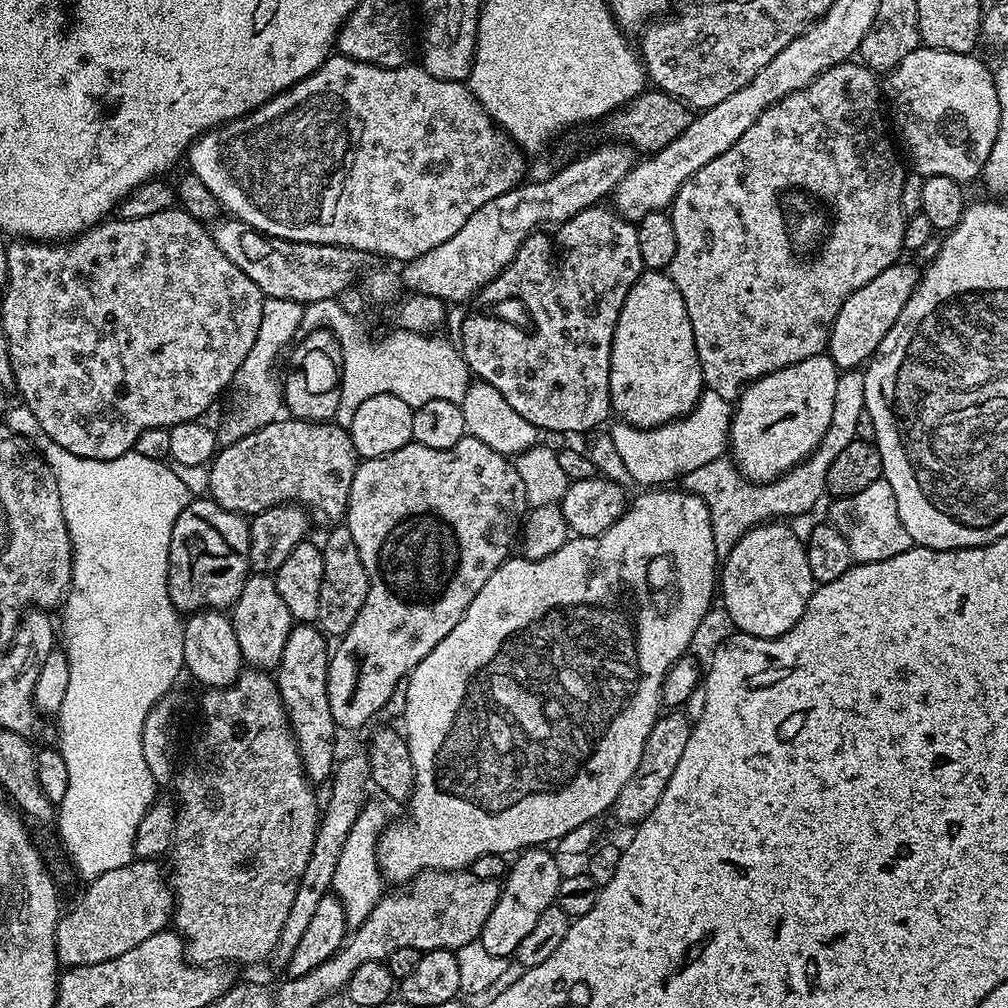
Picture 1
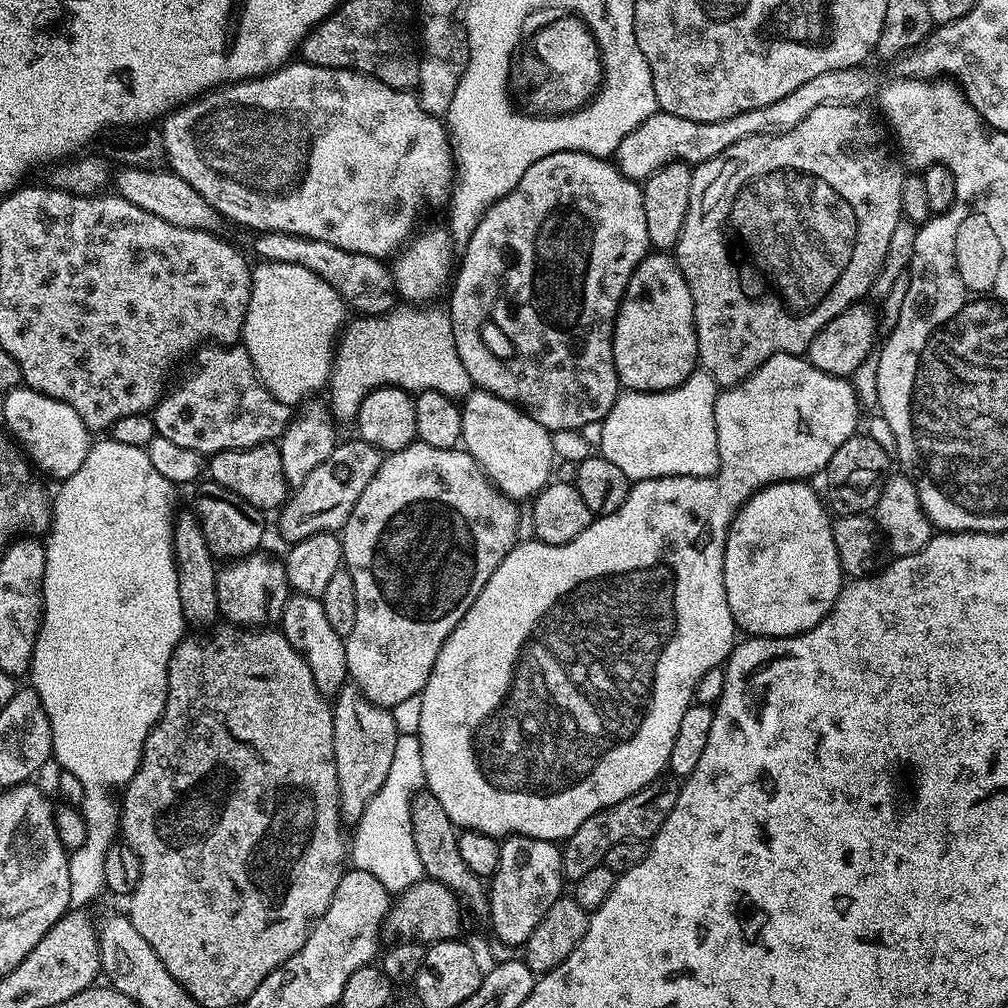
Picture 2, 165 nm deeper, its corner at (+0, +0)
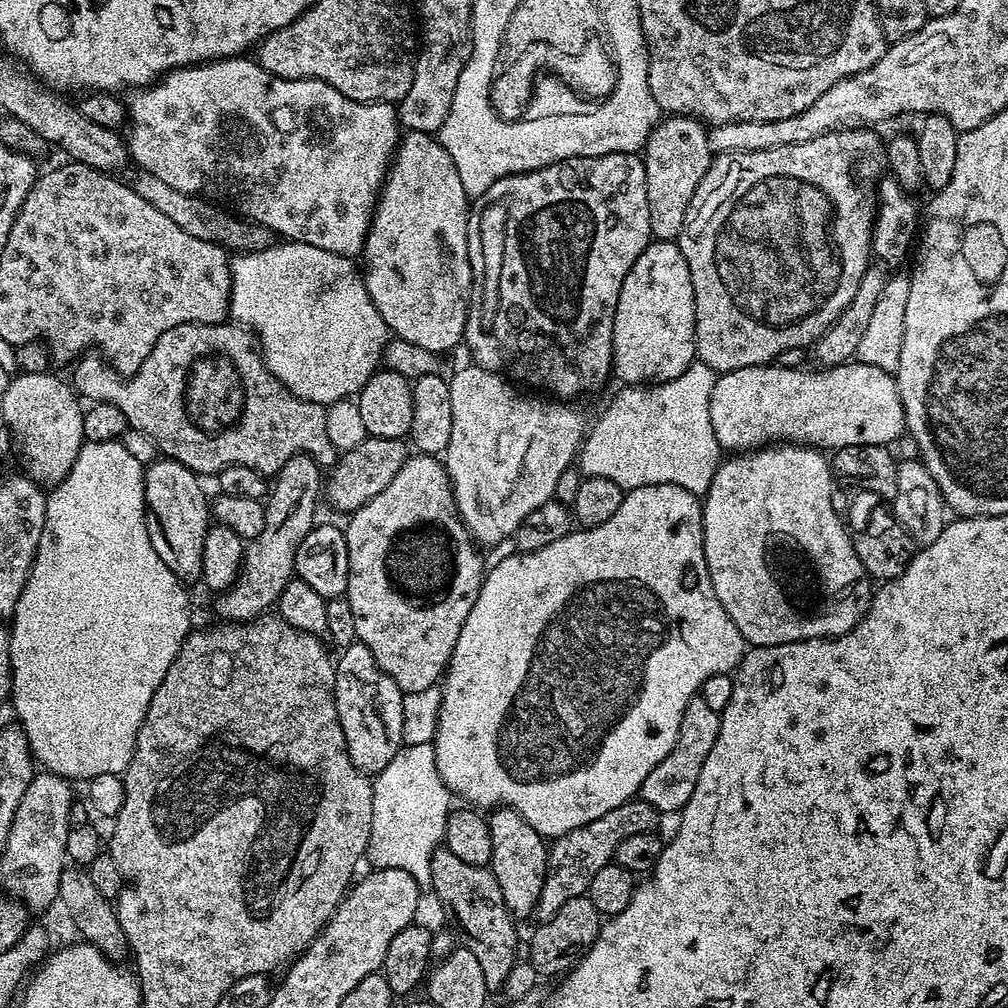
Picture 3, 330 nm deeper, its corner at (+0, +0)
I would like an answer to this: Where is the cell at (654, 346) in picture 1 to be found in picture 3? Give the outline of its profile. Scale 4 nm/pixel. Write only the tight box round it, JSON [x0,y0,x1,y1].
[612,239,696,386]

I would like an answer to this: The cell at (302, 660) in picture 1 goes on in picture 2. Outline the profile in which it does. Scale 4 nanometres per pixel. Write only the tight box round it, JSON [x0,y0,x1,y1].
[278,594,349,698]

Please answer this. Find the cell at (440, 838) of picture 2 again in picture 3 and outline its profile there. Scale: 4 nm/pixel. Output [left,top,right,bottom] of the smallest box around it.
[430,846,518,994]

